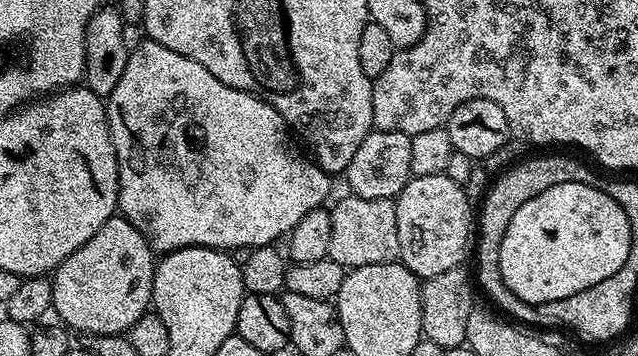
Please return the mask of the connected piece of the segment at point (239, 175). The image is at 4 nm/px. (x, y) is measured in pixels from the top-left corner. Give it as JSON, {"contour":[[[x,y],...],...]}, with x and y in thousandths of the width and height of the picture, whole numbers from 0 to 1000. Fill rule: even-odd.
{"contour":[[[224,110],[218,129],[207,135],[199,152],[196,202],[183,244],[177,244],[174,264],[165,275],[168,301],[168,343],[174,360],[174,388],[180,404],[183,469],[187,472],[187,570],[185,596],[197,621],[208,626],[215,649],[227,660],[245,713],[268,711],[274,699],[288,699],[296,691],[321,691],[326,699],[348,699],[359,705],[368,691],[390,691],[400,697],[409,688],[429,685],[455,654],[473,607],[484,593],[502,584],[519,537],[520,494],[511,483],[489,444],[456,407],[458,376],[440,323],[408,272],[395,261],[378,256],[371,244],[359,244],[340,222],[340,211],[321,199],[315,177],[303,177],[290,154],[277,154],[277,143],[265,143],[265,132],[252,132],[252,121],[235,110]]]}

